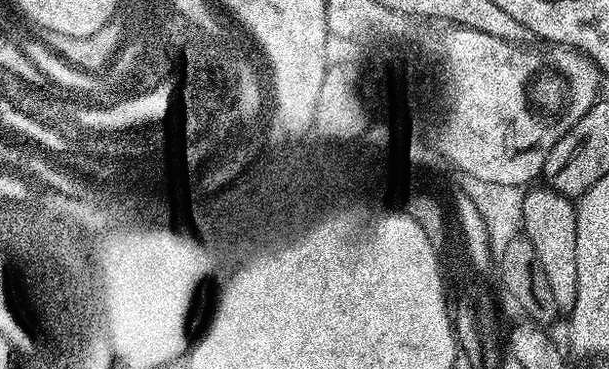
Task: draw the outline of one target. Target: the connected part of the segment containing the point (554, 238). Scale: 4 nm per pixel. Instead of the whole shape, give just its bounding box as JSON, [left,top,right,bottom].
[523,188,578,312]

